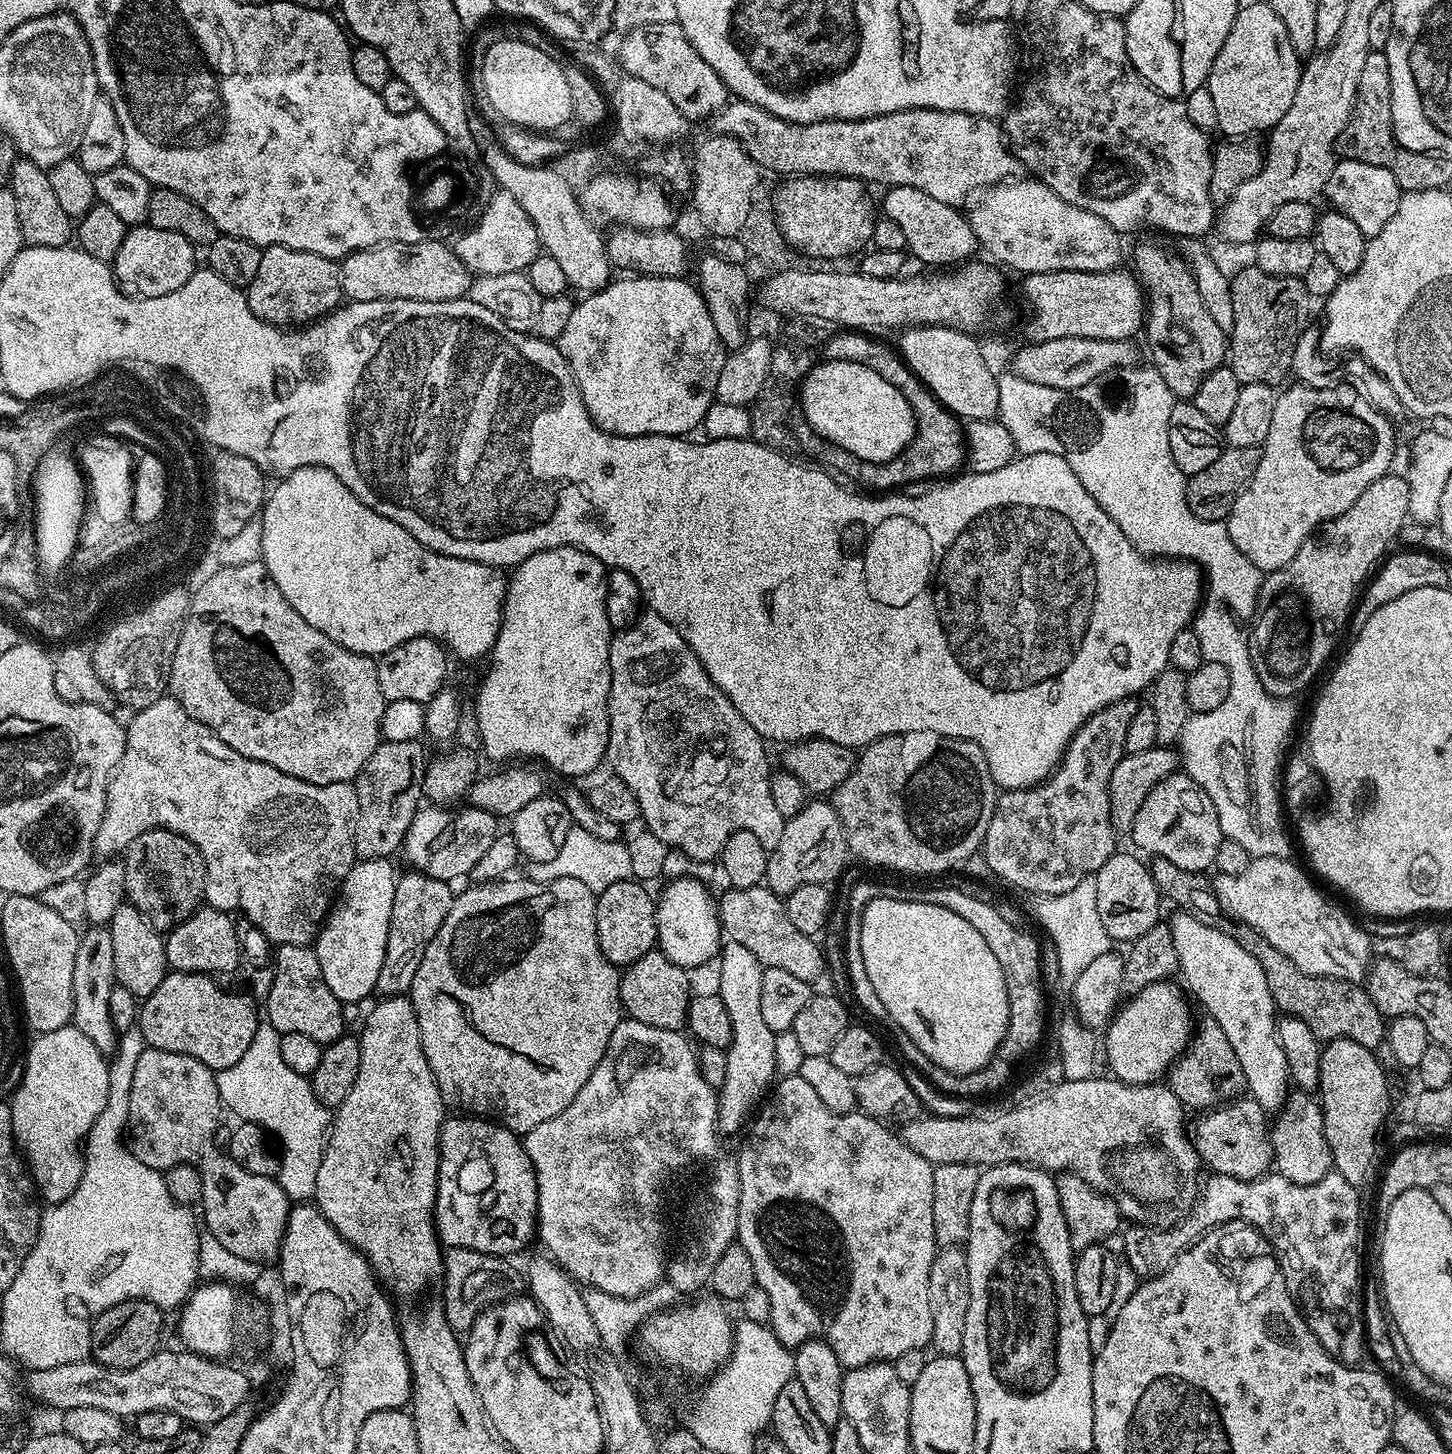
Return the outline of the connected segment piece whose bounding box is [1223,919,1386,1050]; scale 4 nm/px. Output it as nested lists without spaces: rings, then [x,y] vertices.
[[[1229,919],[1227,923],[1223,925],[1224,932],[1246,946],[1254,958],[1258,958],[1262,974],[1266,974],[1266,986],[1270,986],[1270,994],[1281,1013],[1302,1018],[1302,1022],[1306,1022],[1306,1026],[1310,1026],[1310,1030],[1314,1030],[1322,1042],[1353,1040],[1373,1050],[1385,1043],[1386,1018],[1369,998],[1367,987],[1351,980],[1308,976],[1298,970],[1298,966],[1294,966],[1294,962],[1290,962],[1282,950],[1274,950],[1274,946],[1270,946],[1270,942],[1266,942],[1266,938],[1259,936],[1250,926],[1234,919]]]

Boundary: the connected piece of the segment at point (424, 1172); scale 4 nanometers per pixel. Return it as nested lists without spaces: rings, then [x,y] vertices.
[[[402,995],[386,996],[377,1001],[364,1020],[364,1029],[358,1032],[362,1050],[362,1063],[358,1066],[358,1079],[354,1082],[350,1094],[346,1094],[346,1102],[342,1102],[340,1107],[335,1109],[330,1120],[328,1144],[324,1147],[322,1154],[322,1166],[318,1166],[314,1204],[319,1215],[323,1216],[326,1223],[332,1228],[333,1233],[339,1239],[341,1236],[346,1243],[353,1244],[368,1259],[367,1267],[374,1273],[375,1279],[379,1280],[393,1297],[396,1295],[400,1300],[412,1300],[427,1290],[432,1275],[435,1272],[437,1275],[442,1268],[442,1241],[436,1234],[436,1187],[438,1186],[438,1166],[440,1165],[440,1128],[446,1119],[446,1113],[444,1113],[446,1105],[438,1090],[438,1082],[430,1070],[430,1062],[426,1062],[426,1054],[422,1050],[418,1018],[414,1014],[411,999],[407,995]]]

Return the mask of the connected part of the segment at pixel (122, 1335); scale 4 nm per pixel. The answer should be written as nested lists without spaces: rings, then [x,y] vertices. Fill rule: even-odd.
[[[127,1300],[118,1302],[110,1310],[97,1316],[92,1322],[91,1359],[107,1368],[129,1368],[146,1362],[161,1347],[160,1331],[164,1328],[165,1309],[154,1302]]]

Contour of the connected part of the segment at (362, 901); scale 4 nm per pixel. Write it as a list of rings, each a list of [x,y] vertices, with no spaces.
[[[357,859],[314,941],[322,978],[341,1005],[356,1004],[376,992],[382,958],[386,958],[386,940],[390,938],[390,914],[394,914],[398,871],[392,863],[391,859]]]

